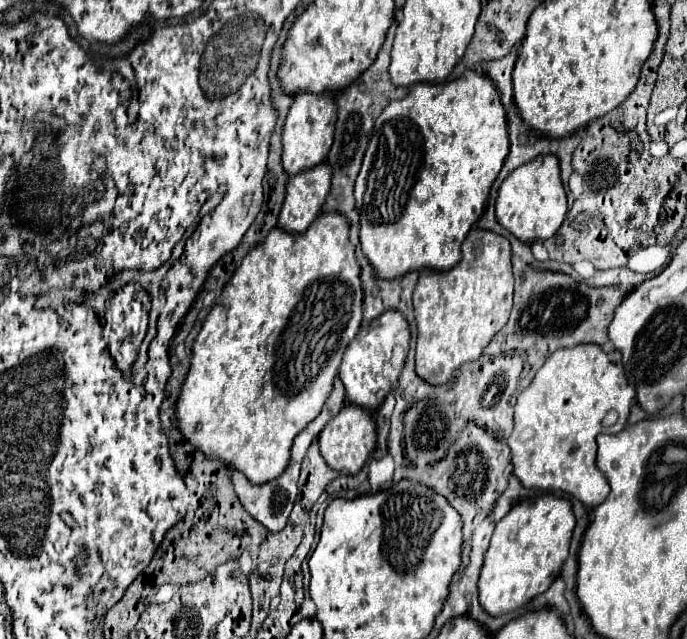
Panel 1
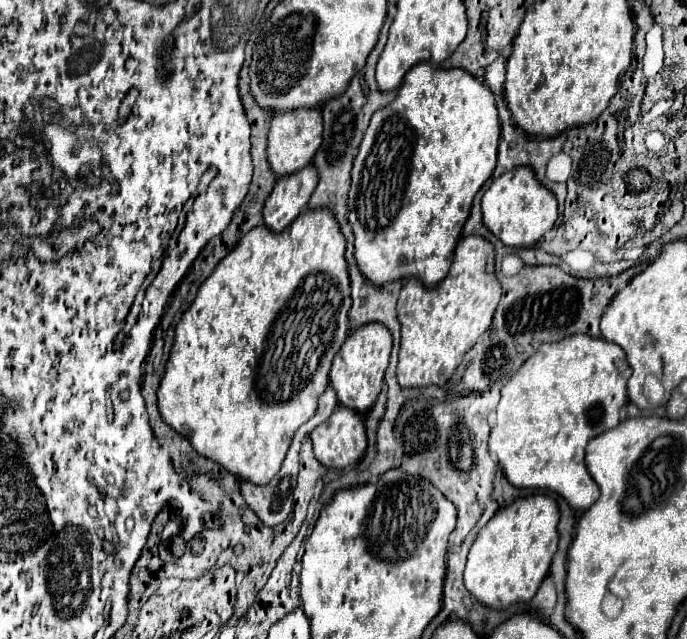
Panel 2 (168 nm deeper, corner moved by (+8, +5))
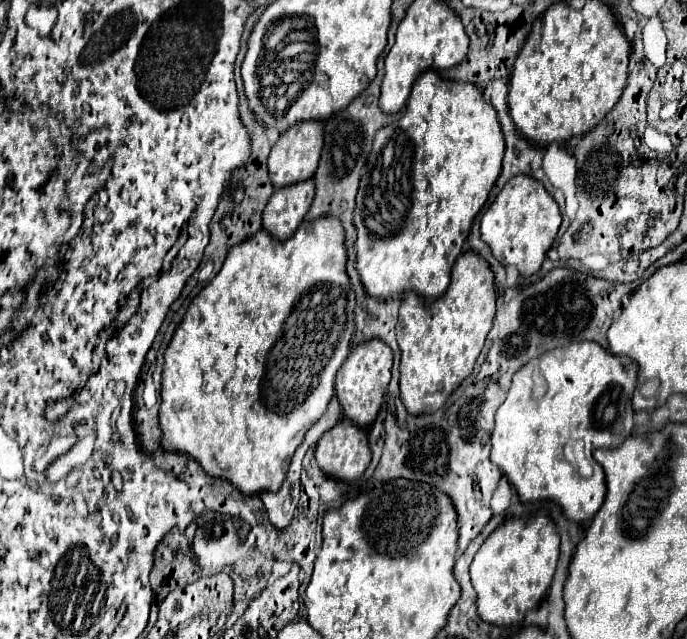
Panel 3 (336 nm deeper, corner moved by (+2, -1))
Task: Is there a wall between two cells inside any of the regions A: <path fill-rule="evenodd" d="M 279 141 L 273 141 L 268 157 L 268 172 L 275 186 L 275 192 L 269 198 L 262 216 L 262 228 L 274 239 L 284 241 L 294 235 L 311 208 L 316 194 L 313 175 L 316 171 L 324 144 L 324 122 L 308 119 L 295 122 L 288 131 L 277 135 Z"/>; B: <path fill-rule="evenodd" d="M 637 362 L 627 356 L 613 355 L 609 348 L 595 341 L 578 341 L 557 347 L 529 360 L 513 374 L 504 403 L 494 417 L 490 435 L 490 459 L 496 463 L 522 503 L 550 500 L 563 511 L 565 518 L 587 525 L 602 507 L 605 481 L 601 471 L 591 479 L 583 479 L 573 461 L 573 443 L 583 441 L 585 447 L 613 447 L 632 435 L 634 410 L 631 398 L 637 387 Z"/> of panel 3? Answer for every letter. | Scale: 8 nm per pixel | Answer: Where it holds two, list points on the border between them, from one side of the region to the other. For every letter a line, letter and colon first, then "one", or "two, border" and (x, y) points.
A: two, border (311, 179), (307, 178), (275, 188)
B: one

